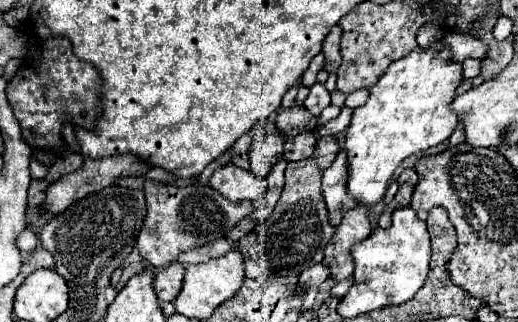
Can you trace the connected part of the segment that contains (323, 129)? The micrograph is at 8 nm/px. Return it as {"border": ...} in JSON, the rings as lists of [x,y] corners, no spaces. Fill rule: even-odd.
{"border":[[[342,108],[342,114],[340,114],[338,118],[334,118],[334,120],[330,120],[328,124],[316,128],[314,134],[316,134],[318,138],[328,136],[328,134],[330,134],[330,136],[336,136],[336,134],[340,134],[340,132],[344,132],[344,130],[348,128],[348,124],[350,124],[350,116],[352,116],[352,110],[350,110],[350,108]]]}

